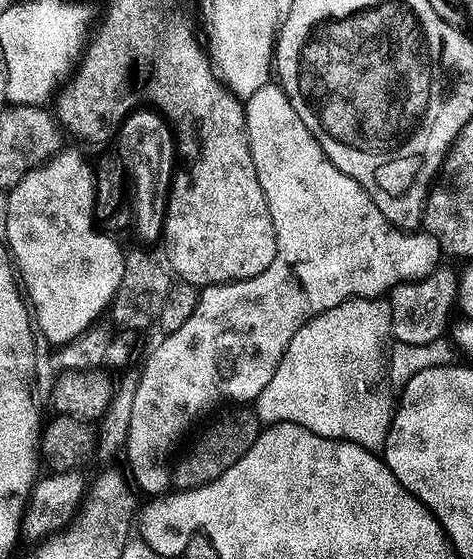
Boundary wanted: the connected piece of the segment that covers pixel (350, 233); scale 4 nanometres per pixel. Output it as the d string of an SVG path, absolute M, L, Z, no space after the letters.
M272 81L257 89L257 93L245 100L245 110L249 149L257 169L257 181L261 181L269 205L269 217L273 217L277 253L273 261L269 261L269 269L257 273L257 277L202 288L198 292L196 309L185 325L179 332L163 335L155 347L155 355L148 357L151 383L135 388L133 417L129 417L125 444L127 461L135 476L133 483L140 492L163 493L172 486L172 470L163 464L171 451L167 439L177 438L178 431L185 430L206 407L222 399L232 399L235 405L247 405L259 396L261 389L269 385L269 377L277 373L277 365L281 357L285 357L285 349L289 349L289 341L293 341L293 333L297 333L301 325L325 313L325 309L341 305L346 299L386 296L398 283L413 283L430 275L433 265L440 262L439 242L426 229L405 231L392 227L385 213L373 205L369 193L329 161L321 145L315 142L313 133L309 133L305 121L297 117L297 109L293 109L278 82Z

